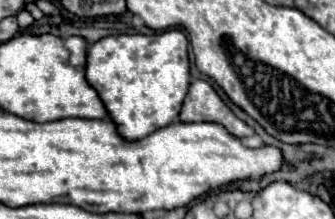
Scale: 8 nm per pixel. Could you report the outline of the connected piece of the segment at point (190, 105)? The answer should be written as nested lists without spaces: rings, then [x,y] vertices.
[[[205,80],[191,82],[179,114],[179,122],[215,122],[235,138],[253,136],[253,130],[237,116],[233,116],[233,112],[223,104],[213,86]]]

